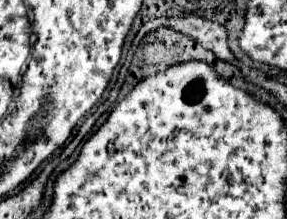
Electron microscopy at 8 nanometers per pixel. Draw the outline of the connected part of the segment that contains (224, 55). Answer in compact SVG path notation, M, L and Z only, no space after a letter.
M187 17L187 19L151 19L149 23L145 23L135 41L133 41L133 49L139 47L141 39L149 33L149 31L157 31L157 27L173 27L175 31L181 31L183 35L189 35L193 41L201 43L201 47L205 47L207 51L211 51L217 59L235 65L237 61L233 59L233 55L227 49L227 31L225 27L211 23L211 21L203 21L199 17Z

